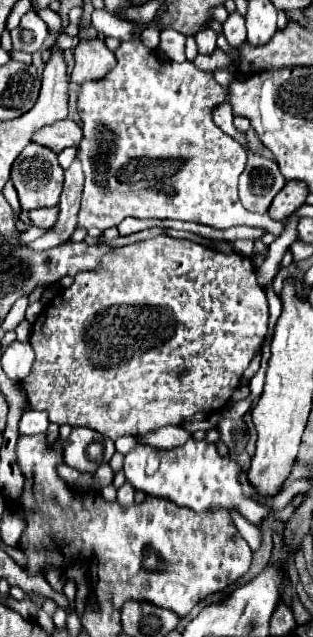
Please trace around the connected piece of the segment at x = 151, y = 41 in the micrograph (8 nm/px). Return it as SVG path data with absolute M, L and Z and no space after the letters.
M151 28L149 30L143 30L141 32L141 40L143 40L143 44L147 48L153 48L155 50L159 46L159 30L155 30L155 28L153 30Z

